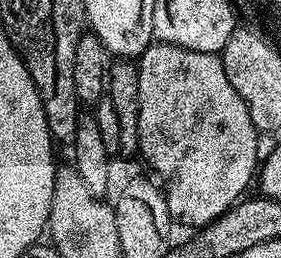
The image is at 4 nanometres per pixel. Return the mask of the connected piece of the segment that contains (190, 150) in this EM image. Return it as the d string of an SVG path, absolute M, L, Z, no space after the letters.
M156 41L147 47L147 51L140 54L137 59L139 67L139 154L153 169L159 173L158 181L167 200L167 207L172 219L183 226L190 228L202 228L208 226L215 218L219 218L226 210L231 209L236 202L244 197L247 185L252 185L257 174L257 163L260 161L259 138L253 120L249 116L249 108L245 108L245 100L237 96L233 84L229 84L229 76L225 76L223 60L219 54L206 54L205 52L193 52L180 46L171 46L168 42Z

